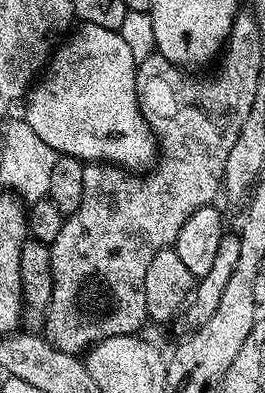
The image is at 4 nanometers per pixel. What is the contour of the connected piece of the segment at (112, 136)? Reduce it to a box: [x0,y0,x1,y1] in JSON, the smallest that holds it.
[22,23,158,174]

